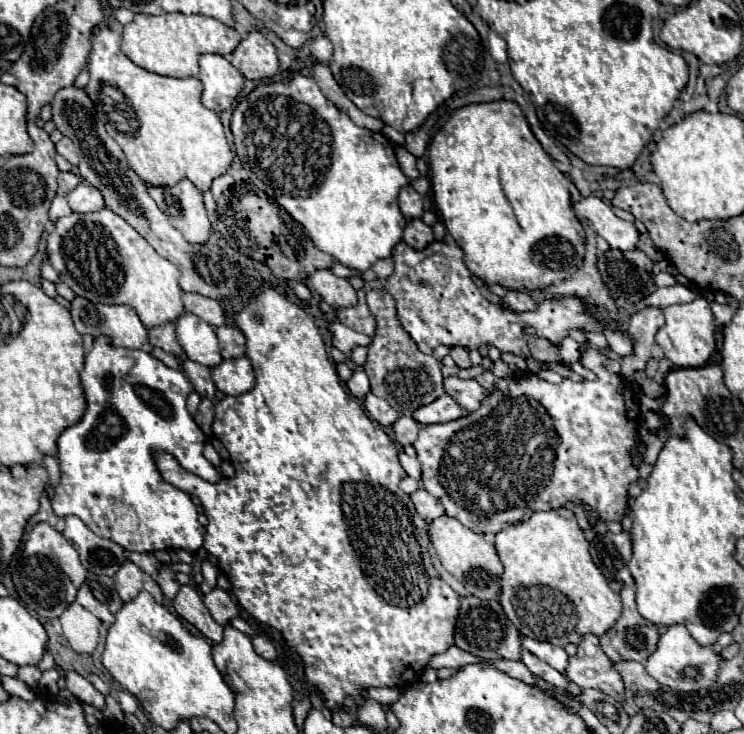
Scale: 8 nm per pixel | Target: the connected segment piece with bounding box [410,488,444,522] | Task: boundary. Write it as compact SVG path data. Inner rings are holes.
M424 488L416 490L414 494L410 494L410 500L414 502L416 512L418 512L426 522L432 522L434 518L438 518L438 516L442 516L442 514L444 514L442 504L440 504L434 496L430 496Z

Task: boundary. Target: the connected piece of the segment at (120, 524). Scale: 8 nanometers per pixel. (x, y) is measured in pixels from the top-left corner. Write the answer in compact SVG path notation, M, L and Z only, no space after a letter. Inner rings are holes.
M96 338L94 348L84 358L80 372L80 384L86 398L84 416L64 428L58 438L58 460L60 460L60 482L54 488L52 508L56 516L78 516L98 536L108 538L130 552L156 552L156 550L186 550L196 554L204 542L204 526L198 522L198 512L188 494L166 484L152 458L152 450L178 452L178 460L190 472L202 476L208 482L218 482L220 472L204 458L202 450L206 444L204 432L194 422L186 408L186 398L192 392L192 384L180 370L164 366L160 360L144 350L114 348L106 338Z

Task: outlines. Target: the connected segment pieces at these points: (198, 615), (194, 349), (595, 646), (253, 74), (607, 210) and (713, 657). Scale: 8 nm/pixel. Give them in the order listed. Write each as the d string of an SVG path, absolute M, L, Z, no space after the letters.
M192 584L180 586L180 592L174 598L174 610L186 622L190 622L192 626L196 626L202 632L202 636L206 636L214 644L222 642L222 638L224 638L222 626L212 618L212 614L208 612L208 608L202 604L202 598L200 598L196 586L192 586Z
M190 312L182 314L176 320L176 334L178 334L180 346L184 348L190 360L210 368L222 362L214 328L204 320L200 320L196 314L190 314Z
M594 634L580 638L578 654L570 658L564 676L580 688L596 688L622 702L622 678L602 652L600 640Z
M252 30L230 54L230 62L248 80L266 80L278 72L278 56L274 44L260 30Z
M596 196L582 198L574 204L574 212L582 218L598 236L602 236L610 248L618 248L622 252L634 250L638 242L638 230L632 222L622 220L614 214L612 206Z
M670 626L660 634L656 650L646 660L646 670L652 678L656 678L660 684L668 688L696 692L696 690L706 690L716 682L720 662L722 658L710 646L706 648L698 646L698 642L694 642L694 638L684 626Z

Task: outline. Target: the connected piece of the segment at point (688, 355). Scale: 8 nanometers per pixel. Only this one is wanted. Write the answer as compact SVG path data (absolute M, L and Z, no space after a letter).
M696 298L686 304L672 304L664 308L664 318L666 324L660 328L656 336L656 342L664 350L664 356L682 368L704 366L716 348L714 342L716 326L714 326L714 314L710 310L710 304L704 298Z

